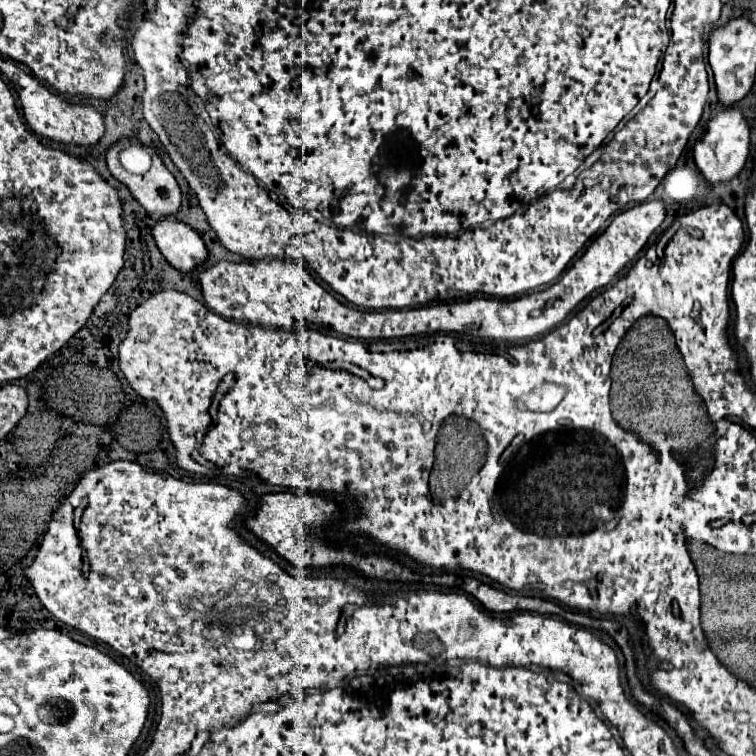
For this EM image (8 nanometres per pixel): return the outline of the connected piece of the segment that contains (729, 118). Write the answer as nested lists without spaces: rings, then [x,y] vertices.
[[[730,106],[730,108],[724,108],[722,112],[718,112],[716,118],[712,118],[706,124],[704,138],[694,146],[694,162],[696,162],[702,178],[710,186],[732,180],[744,168],[744,162],[748,156],[748,144],[750,144],[750,128],[748,128],[742,112],[736,106]]]

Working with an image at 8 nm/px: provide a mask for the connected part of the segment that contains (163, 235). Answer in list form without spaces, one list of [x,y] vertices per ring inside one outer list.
[[[164,220],[154,226],[154,238],[162,256],[180,272],[188,274],[208,260],[202,238],[186,224]]]

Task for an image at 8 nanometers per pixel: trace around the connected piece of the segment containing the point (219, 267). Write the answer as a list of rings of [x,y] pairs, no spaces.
[[[658,200],[638,204],[618,214],[606,228],[606,232],[600,234],[552,286],[510,300],[472,298],[463,302],[438,303],[420,308],[360,310],[340,304],[308,274],[304,266],[290,260],[260,260],[242,264],[218,262],[200,272],[200,284],[206,306],[220,316],[236,322],[260,324],[280,330],[328,330],[363,342],[432,332],[464,334],[486,340],[528,342],[558,326],[590,292],[608,286],[638,256],[650,234],[662,224],[664,216],[664,204]]]

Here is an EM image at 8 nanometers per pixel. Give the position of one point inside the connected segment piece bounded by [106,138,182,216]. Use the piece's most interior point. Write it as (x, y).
(157, 190)

